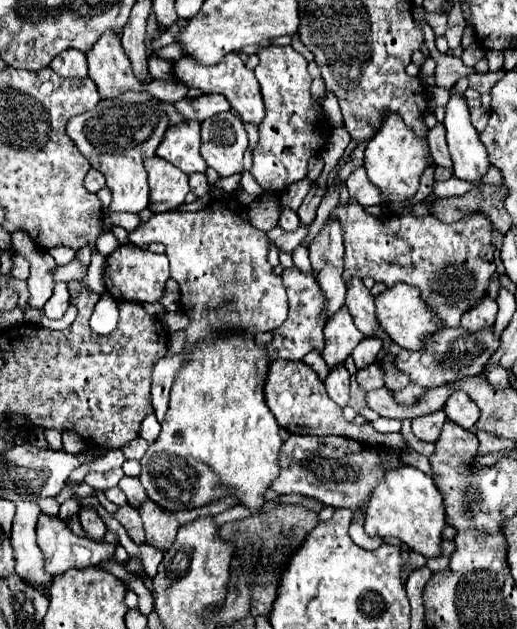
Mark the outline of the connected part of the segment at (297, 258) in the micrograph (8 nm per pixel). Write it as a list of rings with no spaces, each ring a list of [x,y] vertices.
[[[299,244],[295,250],[293,250],[293,262],[295,262],[295,266],[299,268],[299,270],[303,270],[303,272],[309,272],[311,270],[311,262],[309,262],[309,250],[303,246],[303,244]]]

